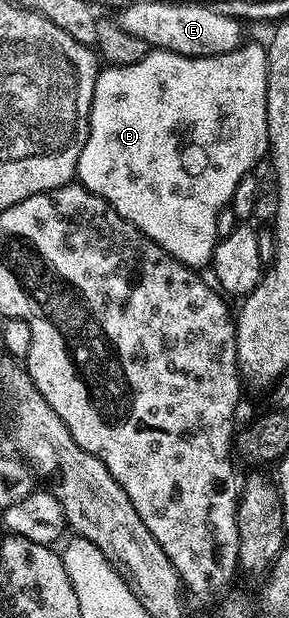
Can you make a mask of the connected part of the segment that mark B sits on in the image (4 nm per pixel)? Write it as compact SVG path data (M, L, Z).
M243 43L238 48L228 51L224 55L216 55L215 57L185 57L179 53L173 53L167 49L151 48L148 53L144 55L139 62L131 65L110 65L103 68L99 72L96 79L96 87L94 88L94 98L92 99L92 107L90 108L90 130L88 131L88 139L84 143L84 151L80 151L80 159L78 160L78 172L76 174L77 180L85 189L92 191L97 197L103 197L106 202L113 207L118 214L123 217L128 223L132 223L137 227L141 233L148 239L152 239L164 251L168 251L168 255L175 257L182 265L189 265L191 267L206 267L211 264L215 246L220 240L220 233L218 233L218 216L231 204L233 199L233 192L236 191L237 185L245 176L252 173L252 170L259 161L267 156L270 148L270 136L268 135L268 119L266 118L266 47L265 44L249 45Z

